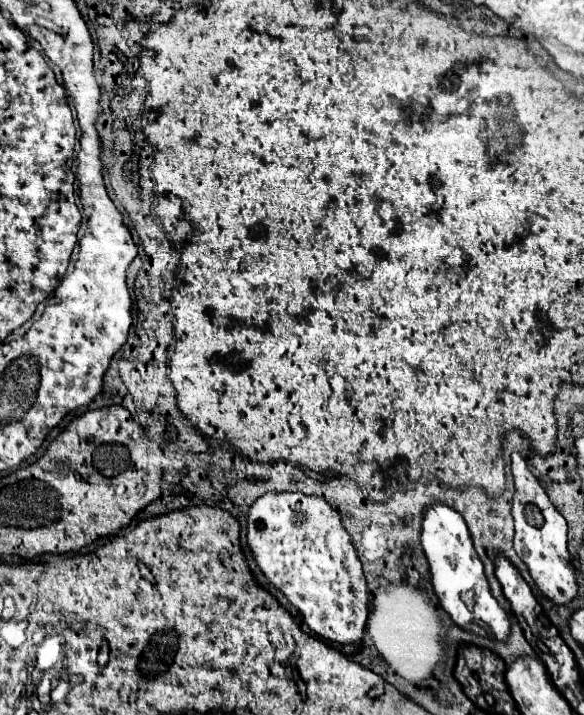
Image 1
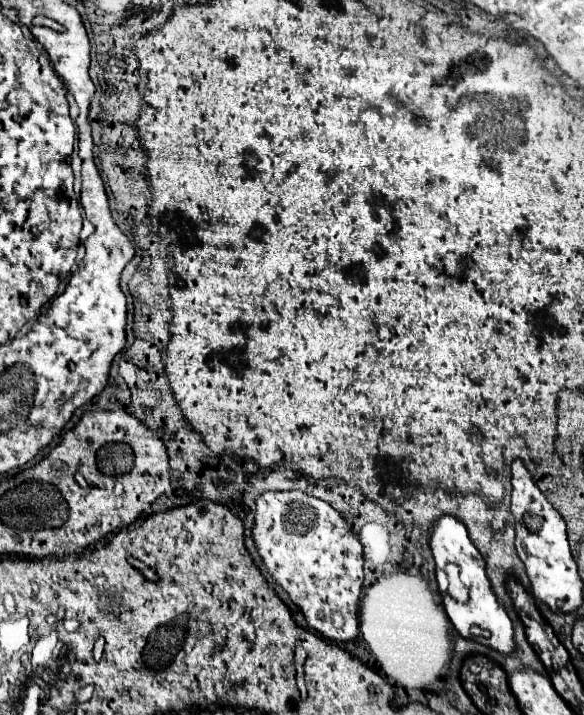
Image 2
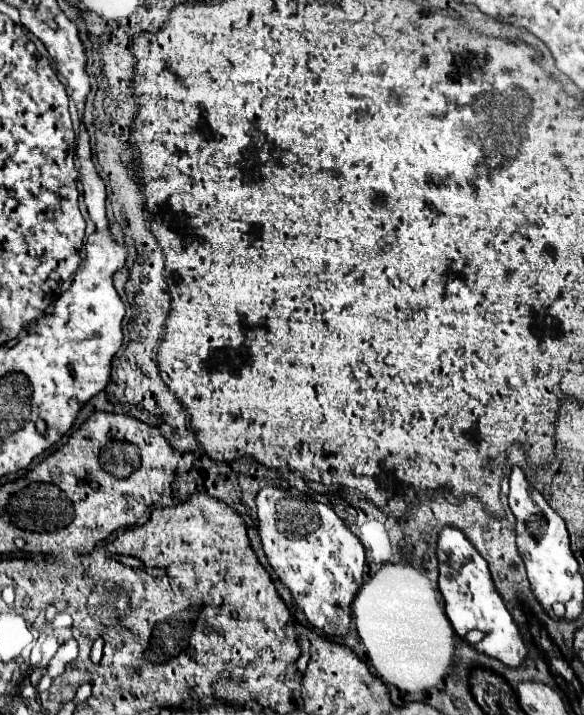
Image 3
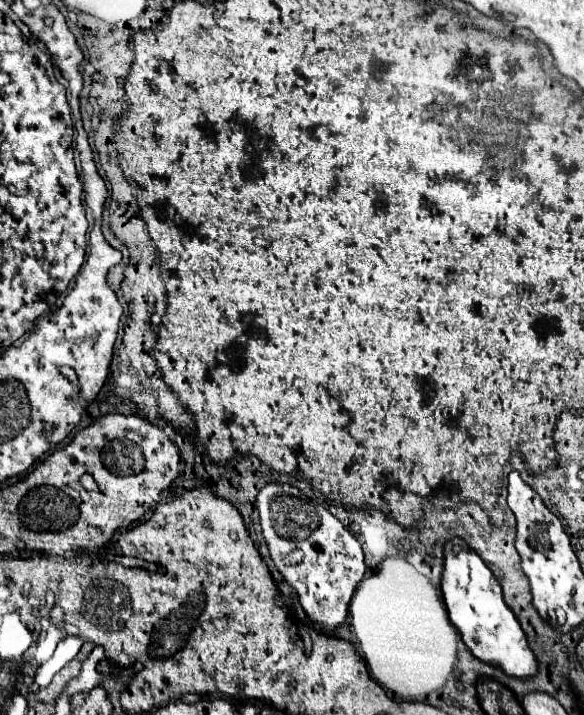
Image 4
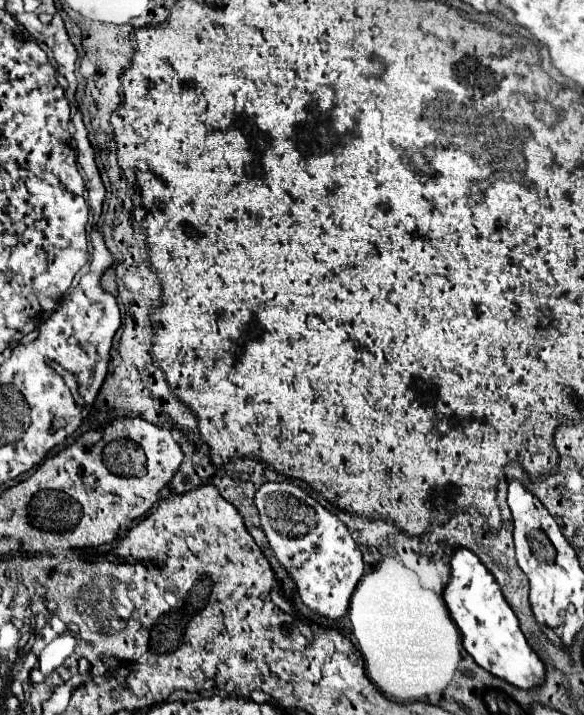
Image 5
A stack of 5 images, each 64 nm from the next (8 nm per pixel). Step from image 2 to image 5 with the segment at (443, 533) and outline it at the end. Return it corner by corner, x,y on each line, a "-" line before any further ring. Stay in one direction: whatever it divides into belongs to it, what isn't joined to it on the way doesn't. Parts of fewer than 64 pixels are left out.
456,548
450,560
450,580
444,588
444,600
450,610
450,618
462,632
466,652
488,672
500,676
502,680
518,686
518,688
534,688
542,684
544,678
544,664
528,646
518,618
504,600
498,582
480,562
480,558
466,550

